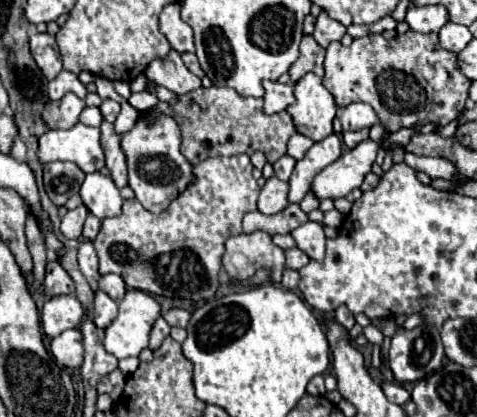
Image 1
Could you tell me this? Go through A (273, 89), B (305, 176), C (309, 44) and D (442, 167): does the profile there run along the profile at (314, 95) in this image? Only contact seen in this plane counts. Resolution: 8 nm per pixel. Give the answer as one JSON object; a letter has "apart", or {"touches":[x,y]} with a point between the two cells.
{"A":{"touches":[294,99]},"B":{"touches":[323,138]},"C":{"touches":[308,73]},"D":"apart"}

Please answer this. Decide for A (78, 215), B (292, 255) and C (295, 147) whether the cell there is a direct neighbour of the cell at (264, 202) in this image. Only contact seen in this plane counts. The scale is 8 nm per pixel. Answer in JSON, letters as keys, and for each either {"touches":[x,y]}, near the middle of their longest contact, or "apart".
{"A":"apart","B":"apart","C":"apart"}

